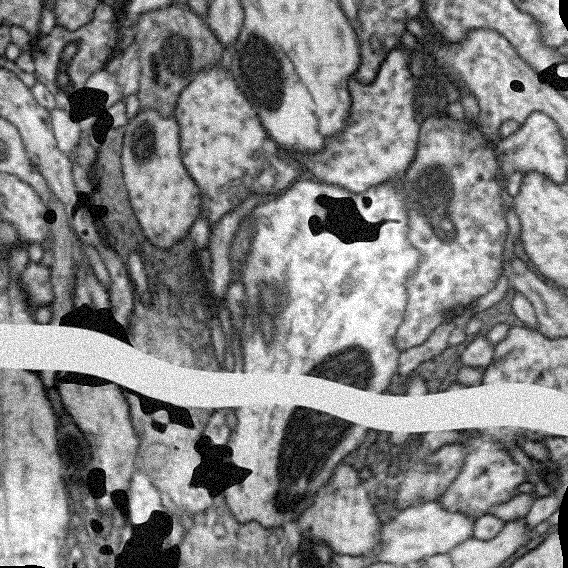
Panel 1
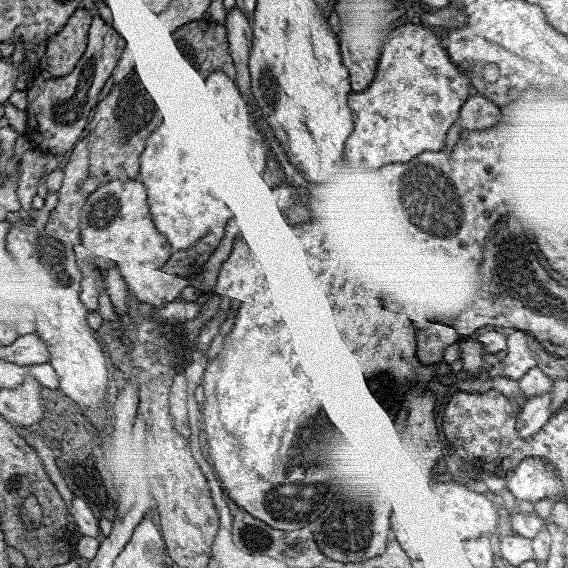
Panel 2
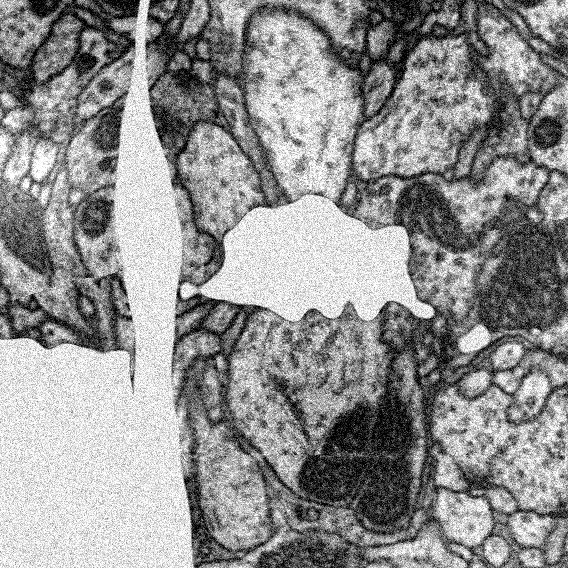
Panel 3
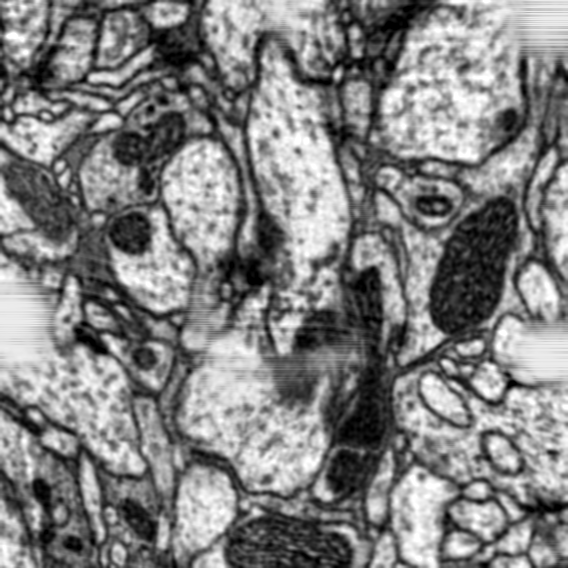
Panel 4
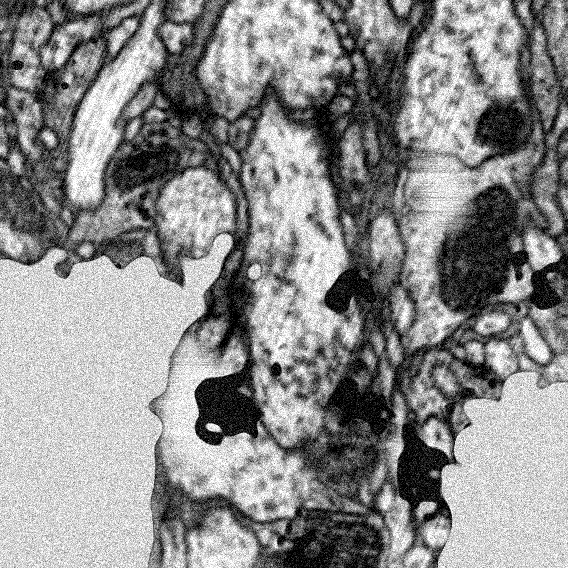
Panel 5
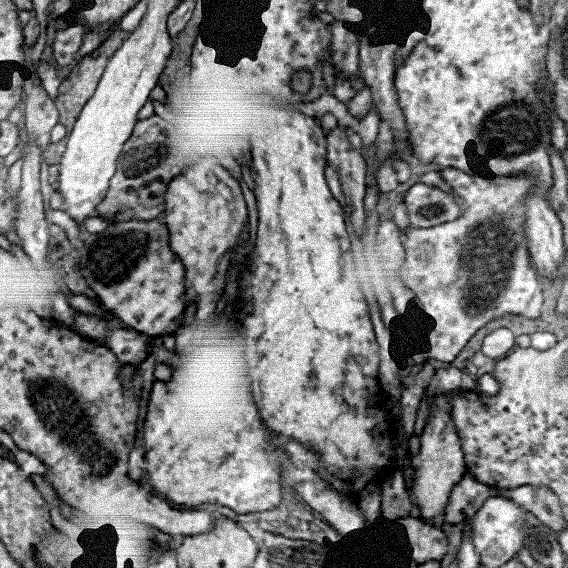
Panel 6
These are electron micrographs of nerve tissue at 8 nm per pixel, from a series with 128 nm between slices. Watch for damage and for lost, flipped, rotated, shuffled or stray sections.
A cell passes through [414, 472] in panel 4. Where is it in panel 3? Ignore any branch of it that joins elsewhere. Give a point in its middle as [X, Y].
[429, 551]

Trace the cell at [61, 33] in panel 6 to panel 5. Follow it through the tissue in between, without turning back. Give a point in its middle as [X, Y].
[54, 55]

